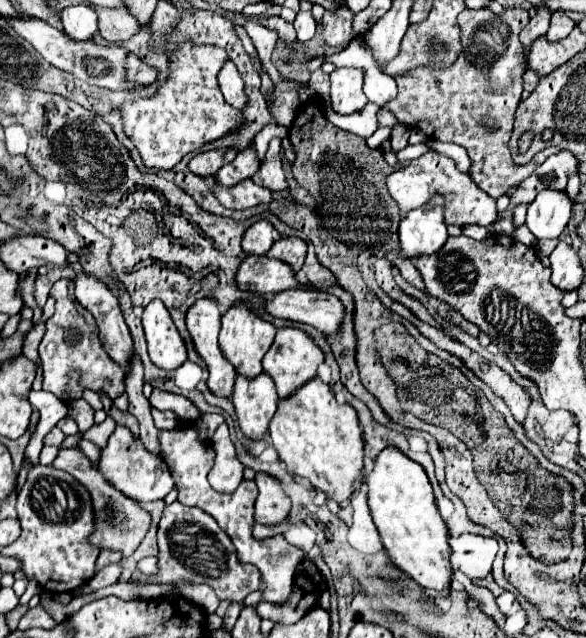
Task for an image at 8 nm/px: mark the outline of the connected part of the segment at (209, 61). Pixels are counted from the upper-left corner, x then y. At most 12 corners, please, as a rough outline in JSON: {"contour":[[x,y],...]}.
{"contour":[[185,42],[149,100],[123,104],[145,166],[169,170],[243,120],[227,52]]}

